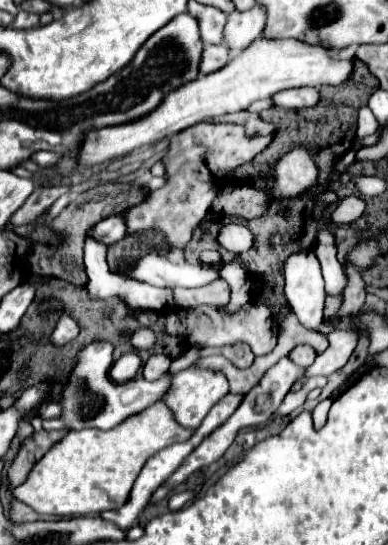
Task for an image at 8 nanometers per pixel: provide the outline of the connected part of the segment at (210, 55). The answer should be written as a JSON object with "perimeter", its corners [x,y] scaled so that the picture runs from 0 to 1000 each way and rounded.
{"perimeter":[[[528,83],[523,101],[518,101],[518,116],[513,116],[513,134],[534,138],[544,130],[559,130],[585,112],[590,112],[590,94],[580,83]]]}

